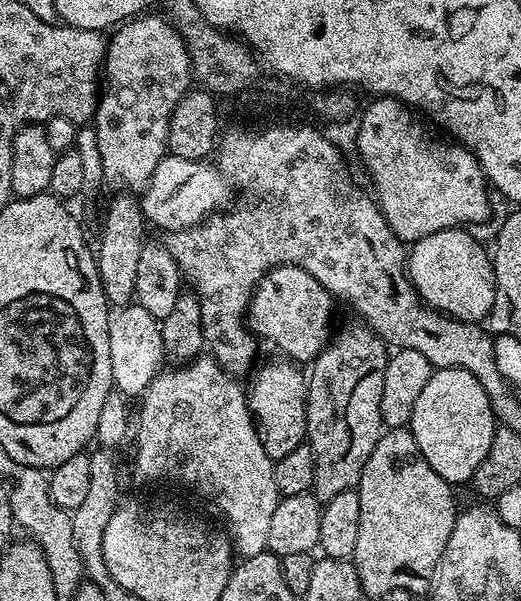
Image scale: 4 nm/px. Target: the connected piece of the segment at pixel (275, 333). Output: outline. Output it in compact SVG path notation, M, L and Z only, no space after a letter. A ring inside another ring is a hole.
M275 266L259 281L252 294L245 322L252 334L263 333L273 345L280 346L288 359L307 364L333 337L331 302L333 295L316 278L309 276L309 272L296 266Z

